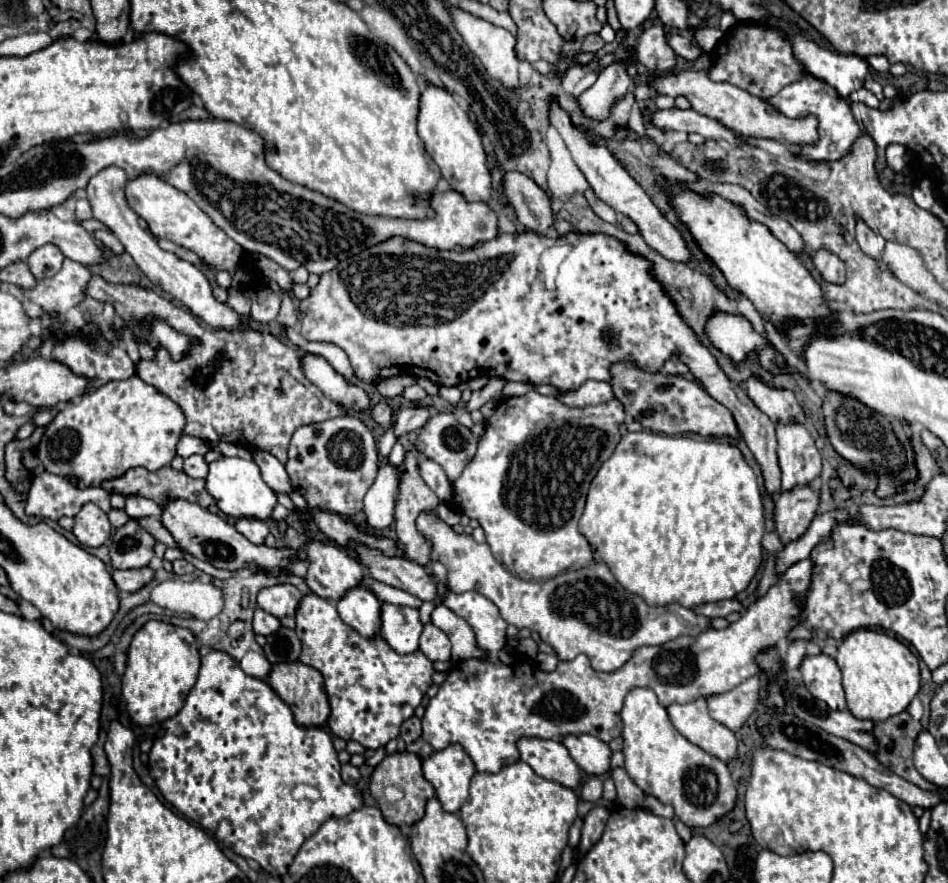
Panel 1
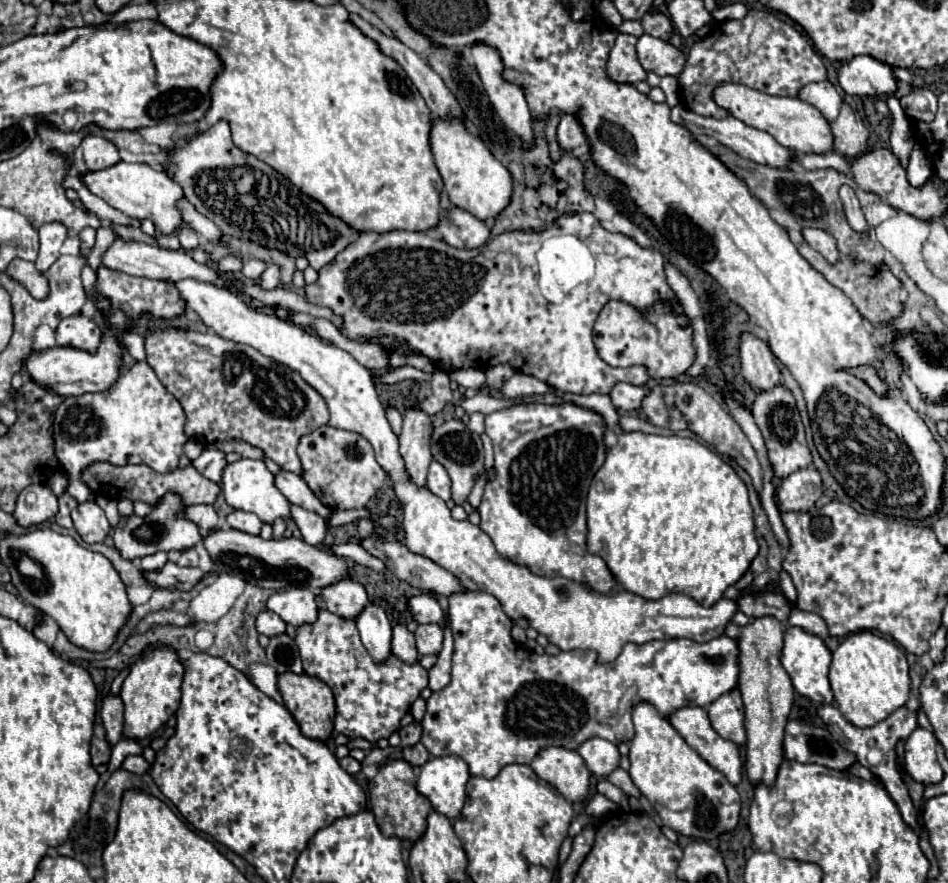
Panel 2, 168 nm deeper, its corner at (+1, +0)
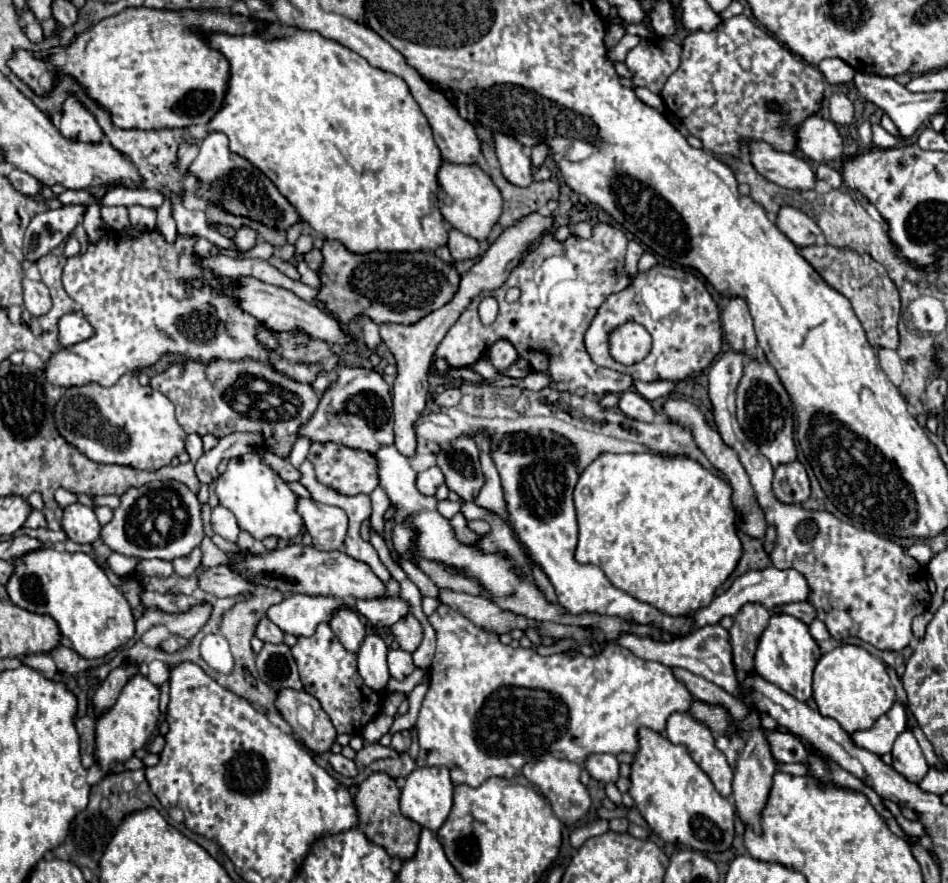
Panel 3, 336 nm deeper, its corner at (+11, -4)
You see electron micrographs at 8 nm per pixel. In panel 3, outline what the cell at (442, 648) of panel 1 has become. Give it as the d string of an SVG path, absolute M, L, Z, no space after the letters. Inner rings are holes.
M412 614L404 616L404 620L398 620L394 626L390 626L390 632L394 634L400 648L406 652L414 652L422 642L422 626Z

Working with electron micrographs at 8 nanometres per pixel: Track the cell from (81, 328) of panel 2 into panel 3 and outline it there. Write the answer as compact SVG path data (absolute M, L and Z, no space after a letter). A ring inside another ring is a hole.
M70 312L60 318L60 344L72 346L80 340L88 340L94 334L94 328L88 324L82 312Z

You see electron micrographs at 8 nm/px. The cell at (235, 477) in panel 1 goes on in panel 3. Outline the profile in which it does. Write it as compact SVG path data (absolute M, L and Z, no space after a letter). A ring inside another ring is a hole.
M248 452L228 462L226 472L216 480L216 494L220 504L236 516L240 530L248 532L254 540L264 540L268 536L292 540L304 528L304 522L296 512L298 496L256 452Z

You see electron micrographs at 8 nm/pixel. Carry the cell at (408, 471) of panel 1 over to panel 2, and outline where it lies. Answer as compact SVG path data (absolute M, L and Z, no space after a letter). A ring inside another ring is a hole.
M406 410L404 428L400 434L400 456L404 458L404 468L410 480L418 484L418 488L426 486L426 472L432 460L430 456L430 436L432 436L432 420L428 414L420 410Z

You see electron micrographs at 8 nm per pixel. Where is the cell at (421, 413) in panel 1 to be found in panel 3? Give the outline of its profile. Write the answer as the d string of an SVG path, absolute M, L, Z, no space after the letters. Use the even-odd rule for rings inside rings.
M446 388L444 392L436 394L436 402L438 402L440 406L446 406L446 408L450 408L450 406L458 406L460 398L462 398L460 388Z

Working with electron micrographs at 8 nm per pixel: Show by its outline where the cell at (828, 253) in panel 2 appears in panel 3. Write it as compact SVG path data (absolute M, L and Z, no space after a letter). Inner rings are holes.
M784 206L778 210L776 226L798 248L812 246L816 238L822 234L818 224L806 212L800 212L800 208L792 208L792 206Z

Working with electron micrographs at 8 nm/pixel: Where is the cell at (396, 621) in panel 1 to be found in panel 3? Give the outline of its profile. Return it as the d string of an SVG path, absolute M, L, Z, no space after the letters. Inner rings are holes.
M390 650L388 652L388 668L390 676L396 680L404 680L404 676L410 676L416 668L412 662L412 654L404 650Z

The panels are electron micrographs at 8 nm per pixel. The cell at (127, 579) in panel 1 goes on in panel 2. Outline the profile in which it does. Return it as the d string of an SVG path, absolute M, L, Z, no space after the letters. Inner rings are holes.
M166 562L164 568L160 570L152 570L152 572L146 572L142 570L142 576L152 584L152 586L158 586L158 588L170 588L174 586L176 582L188 582L188 584L196 584L204 572L200 568L182 568L174 562Z

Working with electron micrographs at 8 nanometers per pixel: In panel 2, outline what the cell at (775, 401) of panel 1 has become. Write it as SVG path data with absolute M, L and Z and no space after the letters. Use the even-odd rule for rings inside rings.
M742 334L740 368L742 368L744 380L754 390L766 392L782 384L780 370L774 364L774 354L770 352L768 344L754 334Z

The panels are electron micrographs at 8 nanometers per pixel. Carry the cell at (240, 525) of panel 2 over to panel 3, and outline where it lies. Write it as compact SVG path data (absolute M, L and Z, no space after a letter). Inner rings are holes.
M218 504L216 508L212 508L210 524L212 524L214 534L220 534L222 538L226 538L226 540L230 540L230 542L236 542L236 540L238 540L238 534L240 534L238 522L236 522L234 514L232 514L230 510L226 510L224 506Z

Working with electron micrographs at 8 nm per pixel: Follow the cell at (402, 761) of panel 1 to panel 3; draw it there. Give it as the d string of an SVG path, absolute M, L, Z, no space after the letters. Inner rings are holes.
M376 772L376 774L368 776L360 784L354 802L358 808L358 816L360 816L358 828L360 828L360 832L364 832L368 836L368 840L382 846L390 856L398 856L400 860L410 860L416 854L422 826L400 814L400 808L398 808L400 788L396 786L396 782L388 774Z

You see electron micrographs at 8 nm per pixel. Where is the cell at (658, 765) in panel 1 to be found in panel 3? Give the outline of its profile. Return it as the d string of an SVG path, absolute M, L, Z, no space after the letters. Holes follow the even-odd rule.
M640 728L640 750L632 762L630 796L636 808L668 844L686 844L698 852L724 852L734 840L734 806L722 798L712 780L692 760L688 748L674 746L666 736Z

